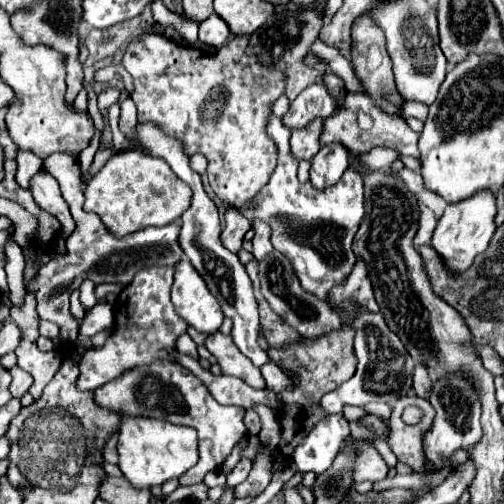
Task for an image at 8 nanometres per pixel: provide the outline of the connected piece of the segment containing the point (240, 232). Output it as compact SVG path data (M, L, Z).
M228 207L224 219L226 219L226 225L224 225L224 231L222 231L222 245L228 251L232 251L234 255L238 255L238 251L242 249L244 233L250 229L250 223L246 223L246 219L234 207Z

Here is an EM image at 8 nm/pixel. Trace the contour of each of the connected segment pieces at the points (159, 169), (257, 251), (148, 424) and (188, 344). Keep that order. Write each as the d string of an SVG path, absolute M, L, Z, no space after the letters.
M138 149L112 155L106 165L86 185L84 209L96 213L106 229L116 237L130 235L144 227L174 223L190 205L190 187L178 179L170 165L160 157L144 157Z
M258 221L258 225L254 225L254 239L252 239L252 255L256 261L262 261L268 257L268 253L272 251L272 243L270 243L270 227L262 221Z
M126 417L118 435L118 467L134 489L162 487L170 479L178 479L198 461L198 437L194 429L172 425L162 419Z
M184 333L184 335L180 335L180 337L176 339L176 347L178 347L178 351L180 351L180 353L184 353L184 355L190 355L190 357L198 359L196 343L190 339L190 335L188 335L188 333Z

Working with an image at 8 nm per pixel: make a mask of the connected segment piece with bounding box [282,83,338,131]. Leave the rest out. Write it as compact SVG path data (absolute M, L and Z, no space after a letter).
M314 83L308 89L304 89L292 103L286 115L282 117L282 123L286 129L296 131L308 127L314 119L326 119L336 111L338 105L330 101L330 95L322 89L322 85Z

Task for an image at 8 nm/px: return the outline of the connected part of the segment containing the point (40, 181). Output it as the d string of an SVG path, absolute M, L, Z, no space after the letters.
M38 171L30 179L30 191L32 191L34 201L44 211L58 217L58 221L62 223L62 237L66 239L74 231L74 219L68 211L68 203L64 201L64 197L60 193L58 181L54 181L54 177L48 171Z

